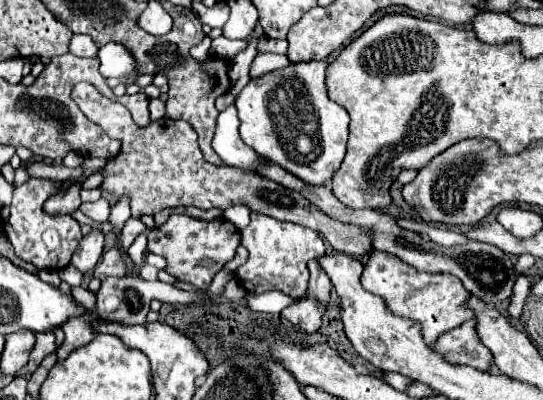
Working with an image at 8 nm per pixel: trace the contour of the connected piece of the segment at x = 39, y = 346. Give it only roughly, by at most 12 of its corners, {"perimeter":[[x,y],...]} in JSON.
{"perimeter":[[51,332],[35,336],[35,352],[31,352],[31,370],[19,374],[33,374],[41,360],[57,350]]}

